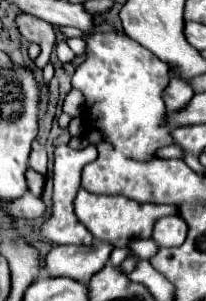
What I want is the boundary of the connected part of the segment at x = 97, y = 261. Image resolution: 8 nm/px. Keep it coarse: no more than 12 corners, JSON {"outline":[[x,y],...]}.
{"outline":[[53,246],[43,258],[49,276],[81,284],[99,272],[113,246]]}

